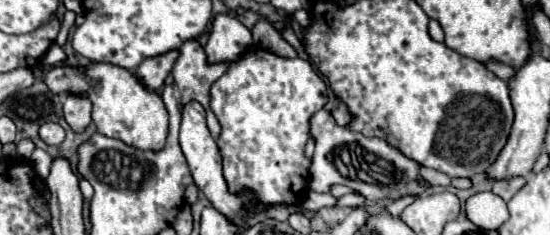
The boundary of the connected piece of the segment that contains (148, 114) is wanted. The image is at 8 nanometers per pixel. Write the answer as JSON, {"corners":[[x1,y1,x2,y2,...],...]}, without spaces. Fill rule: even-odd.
{"corners":[[93,63,87,67,87,73,77,73,71,67,53,67,45,73,45,83,55,93,87,91,89,99,93,101,93,123,97,125,99,133,121,139,123,143,141,151,163,149,169,123,163,99,157,93,147,91,127,69,109,63]]}

